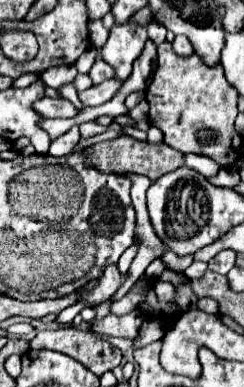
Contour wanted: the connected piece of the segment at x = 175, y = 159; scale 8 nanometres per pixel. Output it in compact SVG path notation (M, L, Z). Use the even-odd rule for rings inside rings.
M119 135L111 141L97 143L89 149L89 155L91 155L89 161L93 161L93 165L97 169L103 169L105 173L143 173L151 181L157 181L161 175L183 167L183 153L171 149L165 143L151 145L151 143L145 143L145 141L137 141L129 135Z

